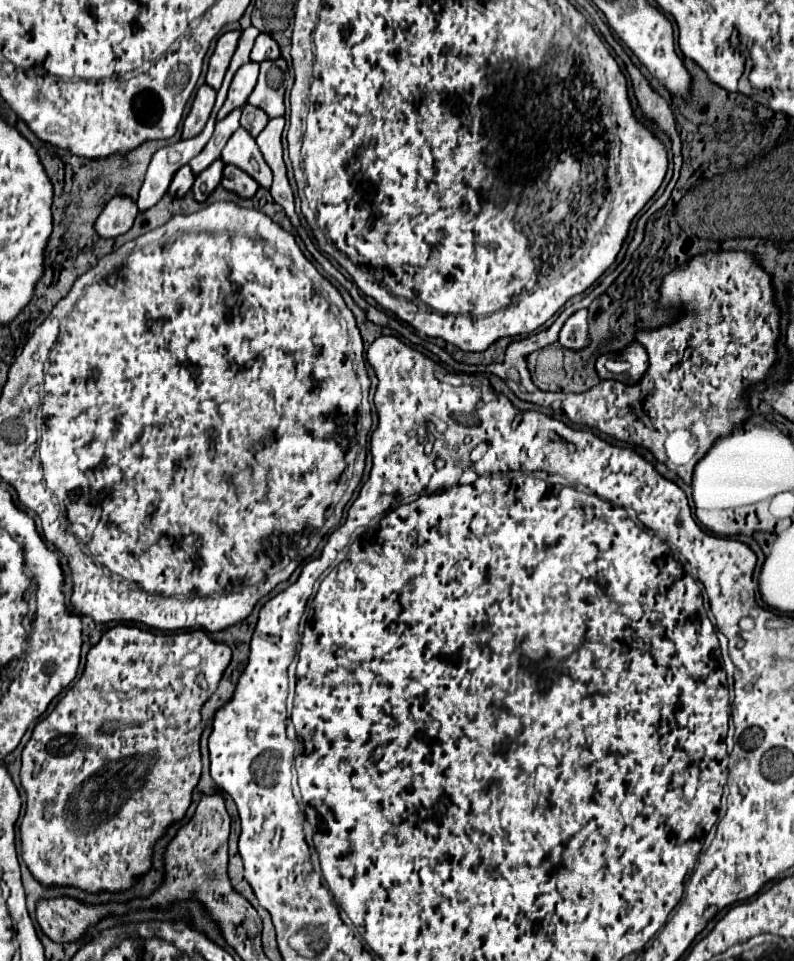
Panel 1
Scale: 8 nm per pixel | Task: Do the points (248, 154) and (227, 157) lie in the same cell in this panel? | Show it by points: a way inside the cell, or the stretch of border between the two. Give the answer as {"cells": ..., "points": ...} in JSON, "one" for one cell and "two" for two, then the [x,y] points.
{"cells":"one","points":[[238,154]]}

